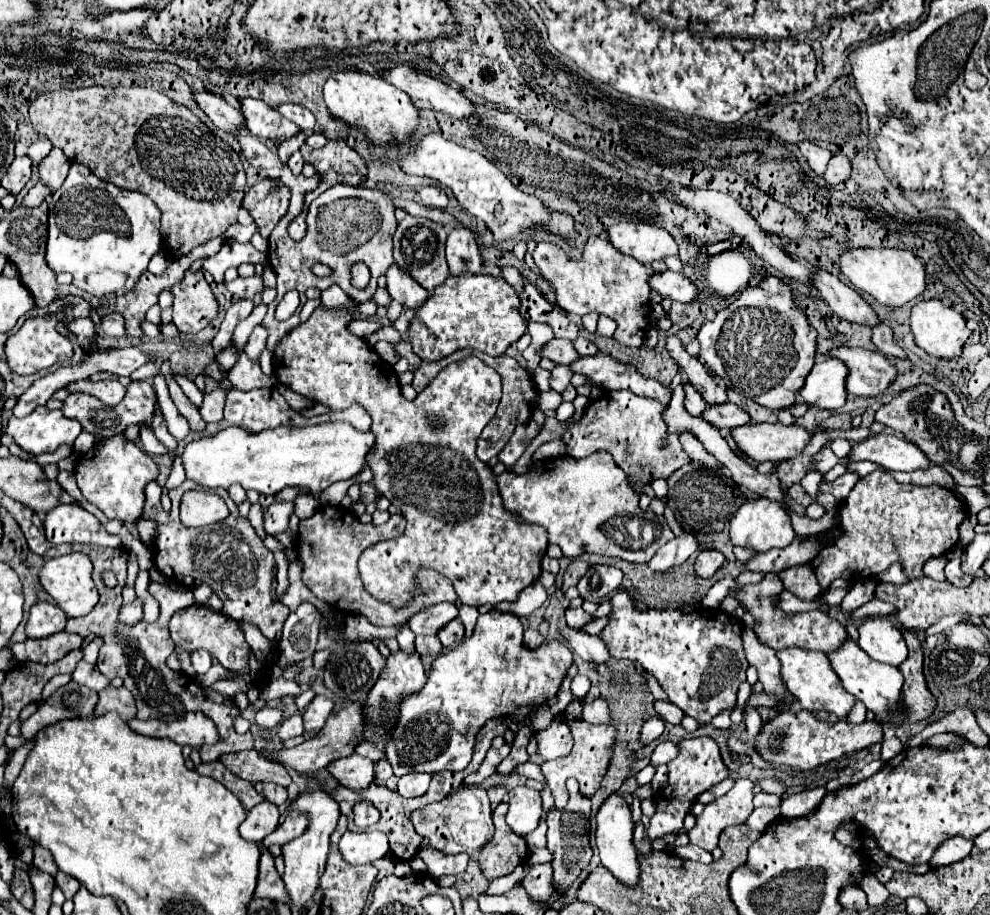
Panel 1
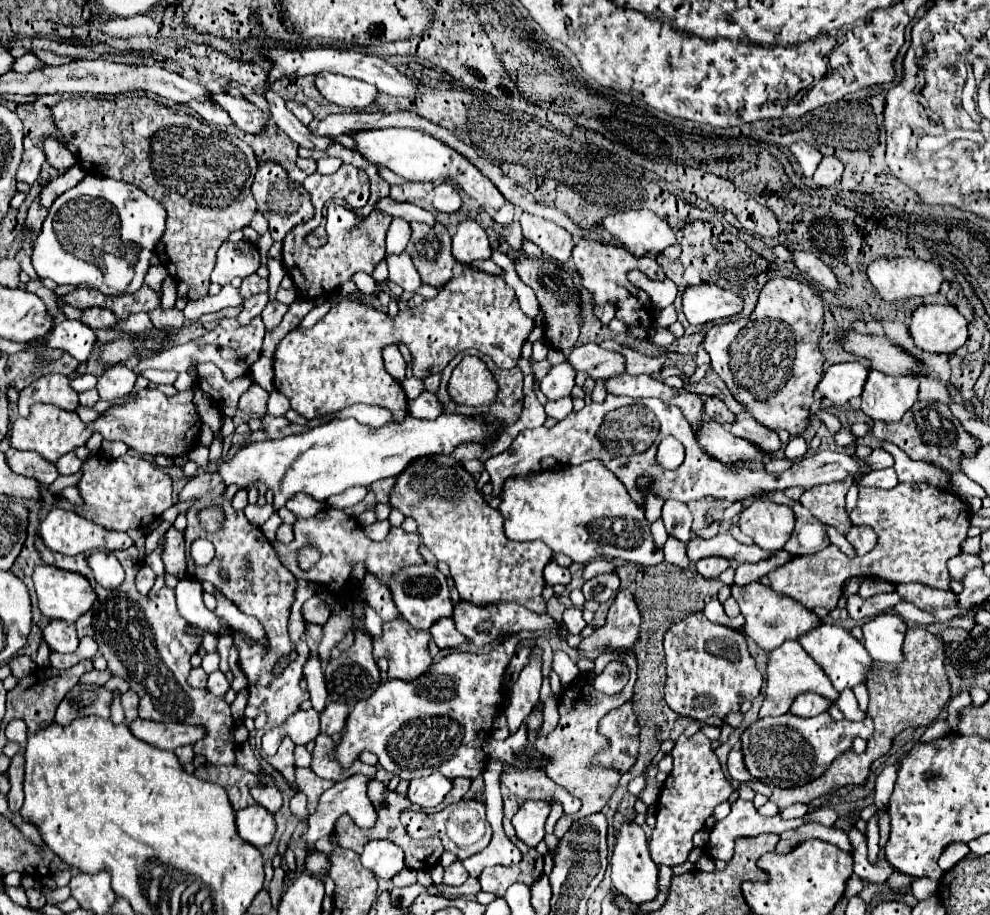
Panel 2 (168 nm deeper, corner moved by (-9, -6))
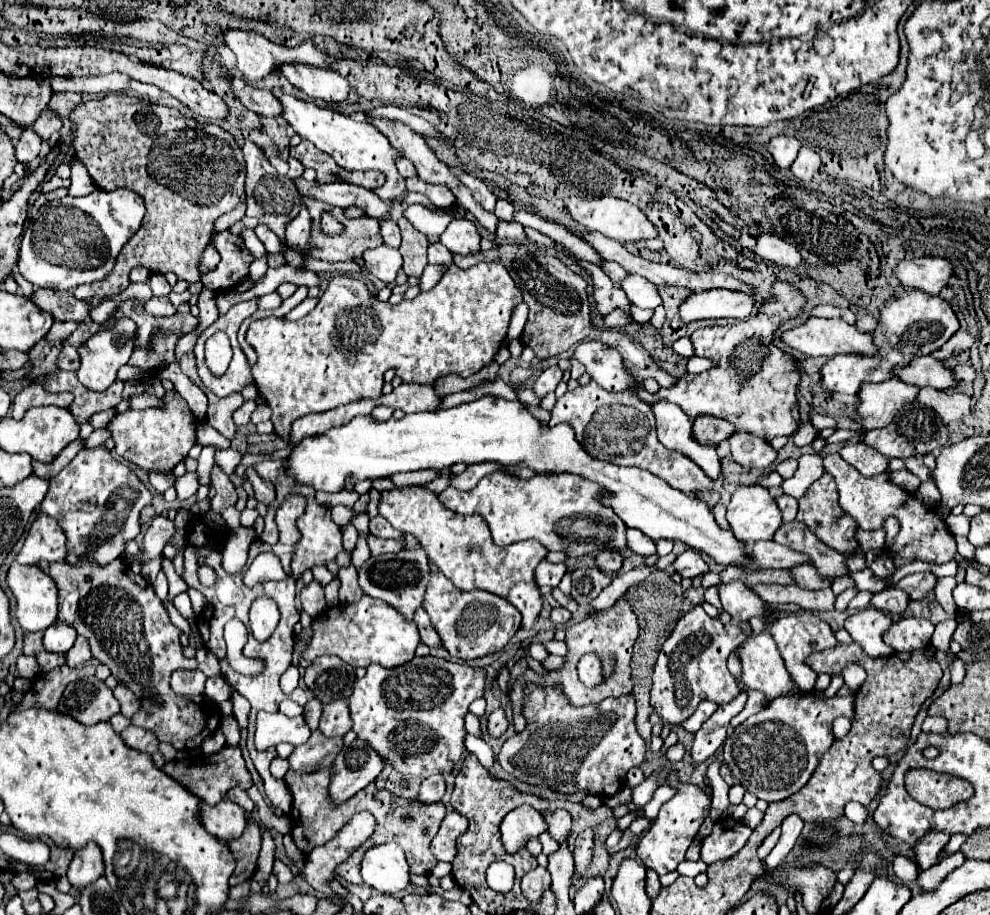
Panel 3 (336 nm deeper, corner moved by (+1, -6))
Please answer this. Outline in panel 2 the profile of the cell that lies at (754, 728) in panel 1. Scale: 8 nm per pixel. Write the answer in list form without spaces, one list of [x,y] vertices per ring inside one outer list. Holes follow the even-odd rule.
[[[788,640],[776,650],[768,654],[768,664],[766,664],[766,698],[760,708],[760,716],[774,716],[774,714],[786,714],[790,710],[790,704],[798,694],[804,692],[816,692],[832,702],[838,698],[838,692],[830,684],[828,676],[822,672],[822,668],[802,650],[802,646],[796,640]]]

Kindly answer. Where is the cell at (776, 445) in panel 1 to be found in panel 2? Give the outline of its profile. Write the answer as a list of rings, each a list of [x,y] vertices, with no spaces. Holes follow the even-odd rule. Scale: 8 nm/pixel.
[[[702,420],[700,426],[694,430],[694,434],[696,434],[696,440],[700,442],[700,448],[710,458],[716,458],[722,464],[766,458],[766,454],[762,454],[754,444],[744,442],[742,438],[736,438],[734,434],[730,434],[728,428],[720,426],[718,422]]]

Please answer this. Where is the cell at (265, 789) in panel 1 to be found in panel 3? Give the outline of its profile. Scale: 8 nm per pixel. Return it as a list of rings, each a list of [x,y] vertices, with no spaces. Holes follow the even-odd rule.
[[[234,788],[234,790],[230,790],[228,800],[236,802],[238,806],[242,806],[248,814],[250,814],[250,812],[252,812],[252,808],[254,808],[254,802],[252,802],[252,800],[250,800],[250,796],[246,794],[246,790],[242,790],[242,788]]]

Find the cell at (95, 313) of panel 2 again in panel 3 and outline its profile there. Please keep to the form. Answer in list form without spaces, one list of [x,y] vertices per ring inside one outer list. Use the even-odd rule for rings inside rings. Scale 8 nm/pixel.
[[[38,288],[32,296],[40,310],[50,312],[56,322],[84,322],[90,316],[90,306],[84,300],[74,298],[68,290],[46,290]]]

